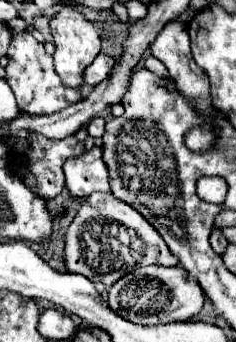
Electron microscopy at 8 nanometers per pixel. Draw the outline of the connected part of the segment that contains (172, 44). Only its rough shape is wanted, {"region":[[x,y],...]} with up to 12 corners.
{"region":[[169,21],[151,45],[179,91],[209,115],[209,81],[191,57],[189,33]]}

